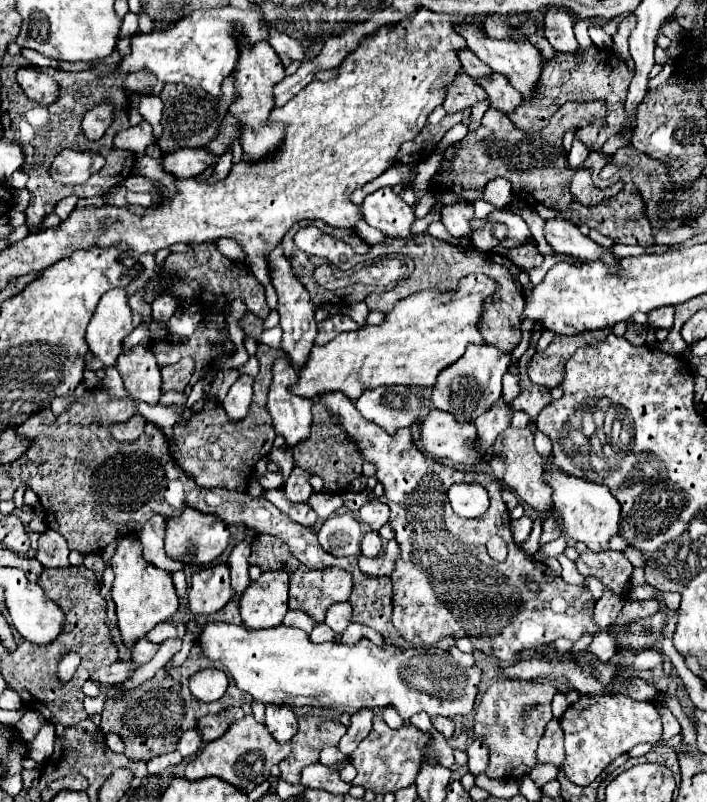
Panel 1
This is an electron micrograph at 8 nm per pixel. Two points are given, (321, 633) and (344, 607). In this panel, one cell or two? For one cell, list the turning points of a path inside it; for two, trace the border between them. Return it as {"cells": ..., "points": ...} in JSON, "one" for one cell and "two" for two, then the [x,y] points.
{"cells":"two","points":[[324,622],[328,626],[330,626],[330,628],[334,631],[334,634],[339,637]]}

